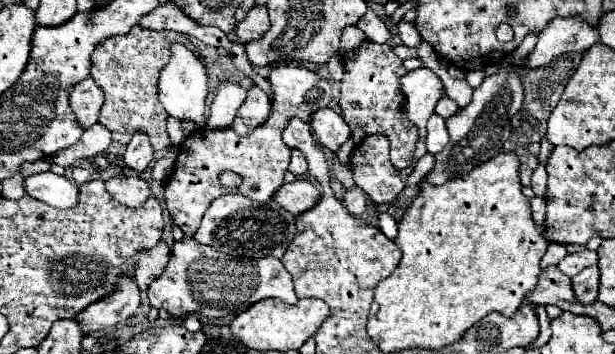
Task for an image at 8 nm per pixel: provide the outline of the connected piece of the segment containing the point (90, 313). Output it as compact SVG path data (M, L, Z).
M119 275L111 295L85 307L75 319L81 321L85 333L113 327L135 315L141 305L141 289L131 275Z

